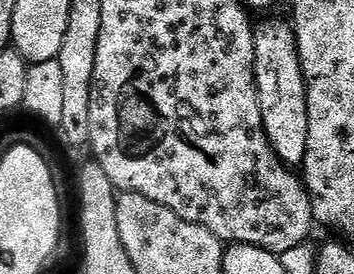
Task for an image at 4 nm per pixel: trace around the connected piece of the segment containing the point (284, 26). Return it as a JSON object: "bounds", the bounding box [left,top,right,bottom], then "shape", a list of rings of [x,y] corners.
{"bounds":[255,18,309,169],"shape":[[[286,18],[283,19],[267,19],[263,24],[255,27],[255,84],[257,85],[257,101],[261,105],[261,121],[263,128],[269,139],[269,145],[273,149],[273,153],[286,167],[299,169],[303,166],[303,158],[305,157],[305,145],[309,145],[309,105],[307,104],[307,82],[303,80],[303,70],[301,69],[301,61],[299,60],[299,41],[295,38],[295,28]]]}

